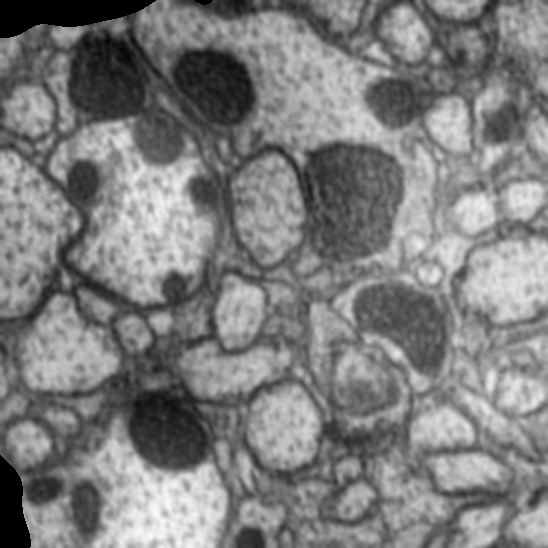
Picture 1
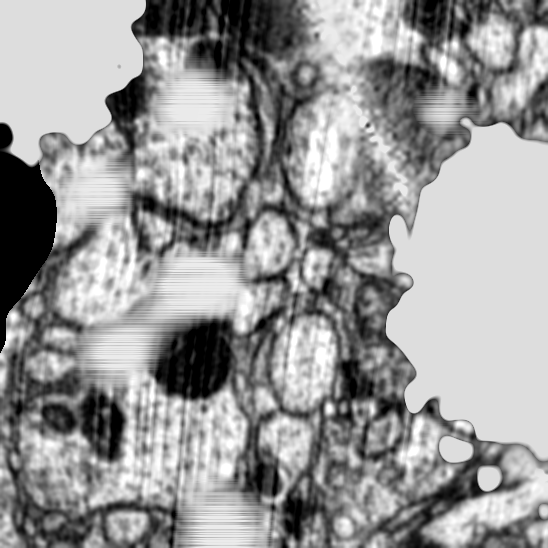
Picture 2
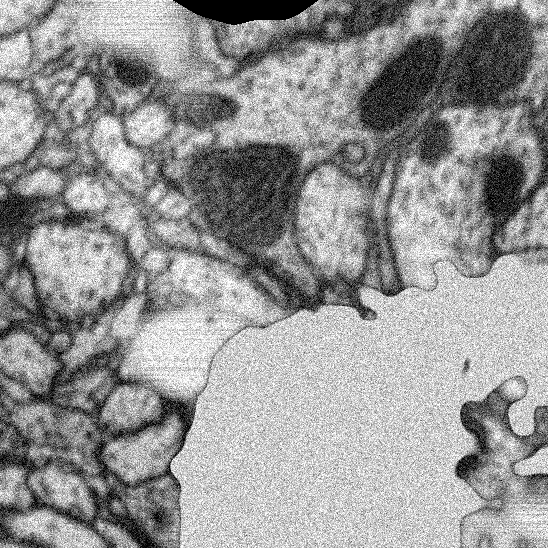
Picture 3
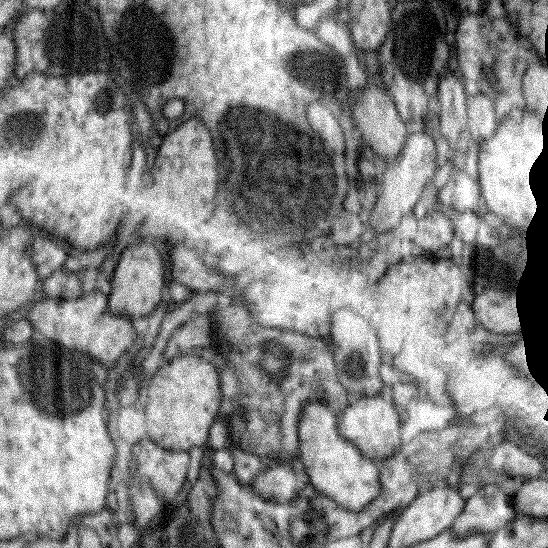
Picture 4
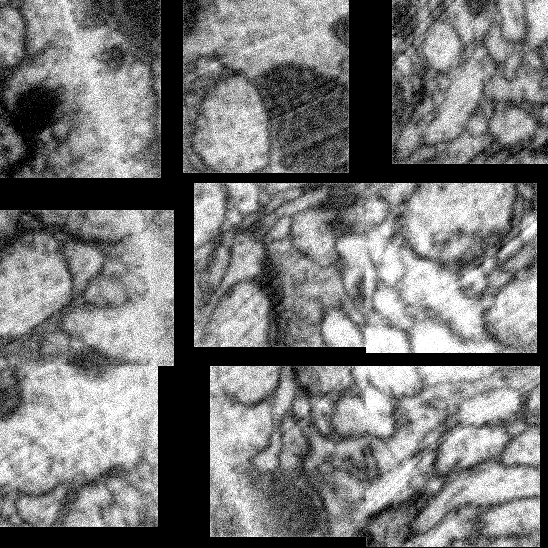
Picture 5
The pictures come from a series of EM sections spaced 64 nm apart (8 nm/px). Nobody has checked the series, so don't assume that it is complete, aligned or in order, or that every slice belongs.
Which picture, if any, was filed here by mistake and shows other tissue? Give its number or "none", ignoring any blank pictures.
none

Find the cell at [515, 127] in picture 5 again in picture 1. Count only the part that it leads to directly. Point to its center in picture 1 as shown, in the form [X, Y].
[473, 213]

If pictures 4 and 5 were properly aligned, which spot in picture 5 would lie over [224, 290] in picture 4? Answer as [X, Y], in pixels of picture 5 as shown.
[276, 218]

